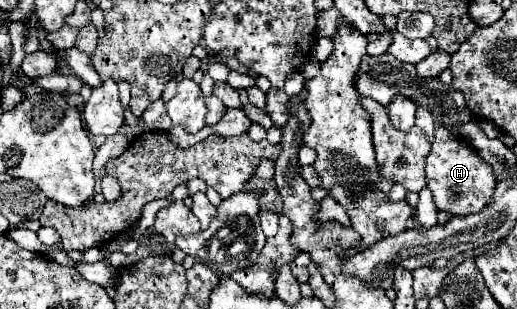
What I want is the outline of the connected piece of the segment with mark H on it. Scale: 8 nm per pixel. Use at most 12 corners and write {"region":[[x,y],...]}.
{"region":[[435,126],[427,188],[439,210],[481,212],[493,198],[491,168]]}

